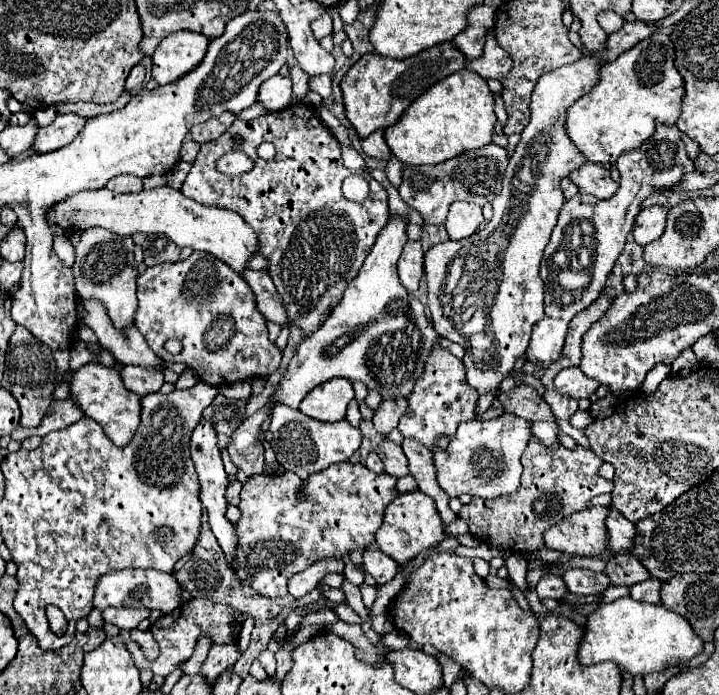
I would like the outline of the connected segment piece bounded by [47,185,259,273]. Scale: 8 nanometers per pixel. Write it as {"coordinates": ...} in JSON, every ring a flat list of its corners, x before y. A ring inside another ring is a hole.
{"coordinates":[[167,185,143,189,131,195,119,195,109,189,81,191,55,203,47,213,47,223,49,227,61,227,67,235,91,227,103,227,121,237,135,233,163,233,173,243,177,243,177,247,191,247,195,251,211,253,237,273,243,273,249,259,259,251,255,231,243,221,241,215,227,209,201,205]]}

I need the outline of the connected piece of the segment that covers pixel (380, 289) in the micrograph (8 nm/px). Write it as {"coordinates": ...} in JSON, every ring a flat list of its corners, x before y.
{"coordinates":[[391,217,389,223,383,227,371,253,359,269,359,275,347,285,343,299,333,307,325,323,315,333,303,337,301,343,295,347,295,355,289,361,283,379,277,383,273,395,269,397,271,405,287,405,297,409,301,399,313,387,333,377,363,381,369,389,377,389,383,395,383,399,389,399,391,395,411,395,411,387,415,385,415,379,423,373,423,359,427,359,427,351,431,349,431,343,435,343,437,331,433,331,433,323,425,317,423,303,413,299,407,293,407,289,403,289,397,277,397,259,403,251,403,243,407,241,405,225,405,219]]}

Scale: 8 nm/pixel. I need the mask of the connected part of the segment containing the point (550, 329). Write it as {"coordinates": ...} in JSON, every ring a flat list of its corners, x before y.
{"coordinates":[[657,125,655,133,641,147,623,153,615,165,621,173,621,185,611,199,583,199,583,195,575,195,561,207,551,241,543,251,541,279,545,283,545,315,533,327,527,349,529,361,547,365,559,359,571,319,587,309,605,289,605,281,639,215,641,201,659,187,673,187,685,173,695,169,685,151,681,131,675,125]]}

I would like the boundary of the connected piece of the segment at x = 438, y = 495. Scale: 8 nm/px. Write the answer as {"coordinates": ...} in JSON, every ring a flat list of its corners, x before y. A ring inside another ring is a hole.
{"coordinates":[[403,439,401,447,403,447,403,453,405,453,407,461,409,461,411,475,417,479,419,489,435,499,435,505,437,505,437,509,441,513,443,523,455,521,457,515,449,509,447,493,437,485,435,467,431,463,431,451,423,443,419,443,417,439]]}

